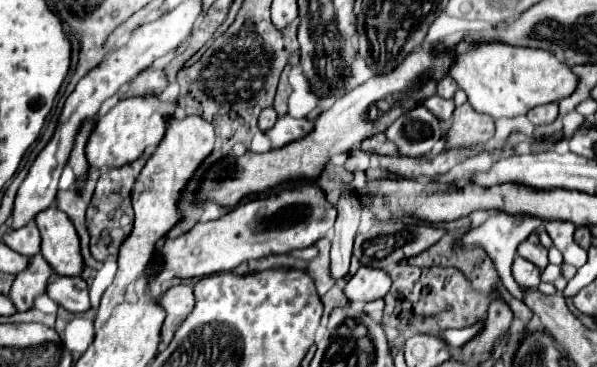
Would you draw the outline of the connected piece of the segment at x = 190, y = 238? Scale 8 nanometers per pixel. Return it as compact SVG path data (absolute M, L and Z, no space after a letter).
M297 184L281 188L279 192L249 202L241 202L231 212L213 222L197 222L189 232L167 238L155 250L161 258L161 272L171 270L175 278L201 278L217 272L231 272L243 262L257 260L271 254L289 254L297 248L307 248L333 228L335 208L323 198L315 184Z

